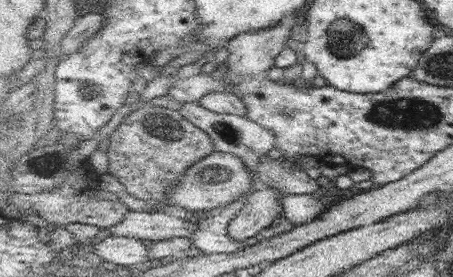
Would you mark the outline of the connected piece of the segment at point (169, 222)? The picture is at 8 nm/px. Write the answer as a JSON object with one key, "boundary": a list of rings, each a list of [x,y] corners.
{"boundary":[[[162,209],[152,212],[150,215],[144,211],[130,211],[127,219],[121,225],[107,228],[113,235],[138,237],[156,242],[175,239],[175,237],[191,238],[198,229],[200,229],[199,223],[167,215]]]}

